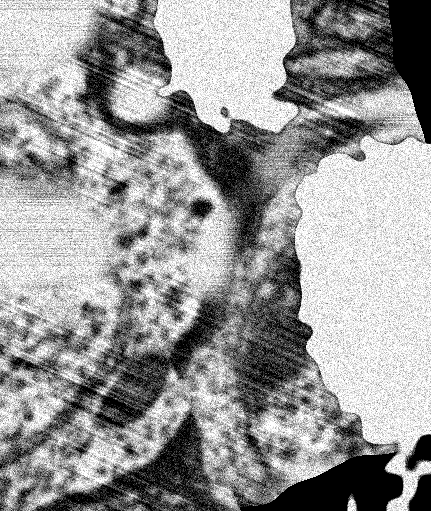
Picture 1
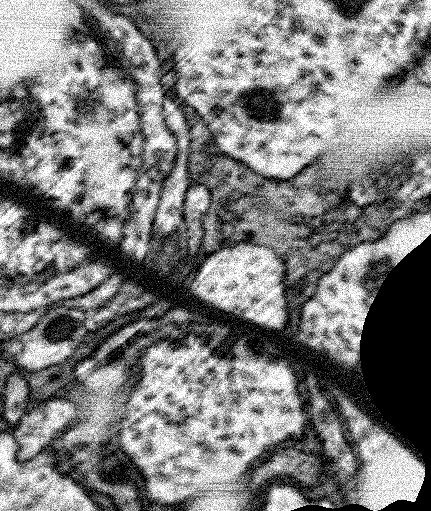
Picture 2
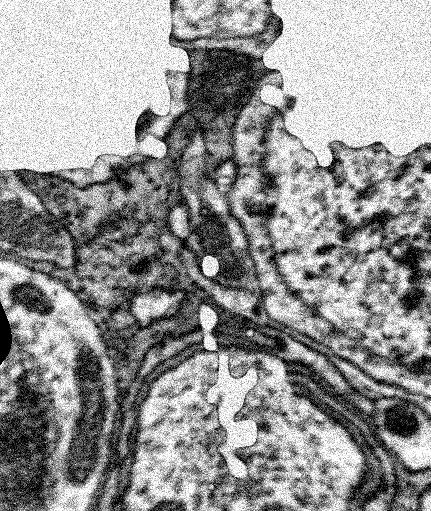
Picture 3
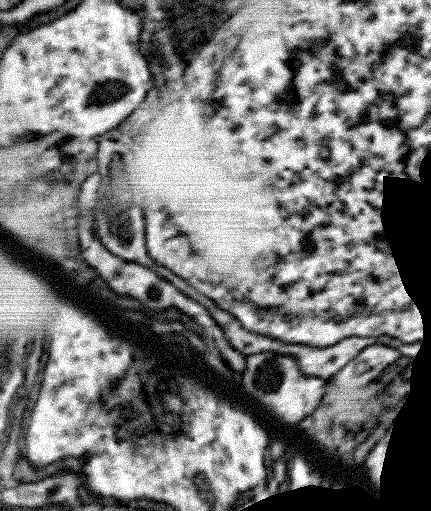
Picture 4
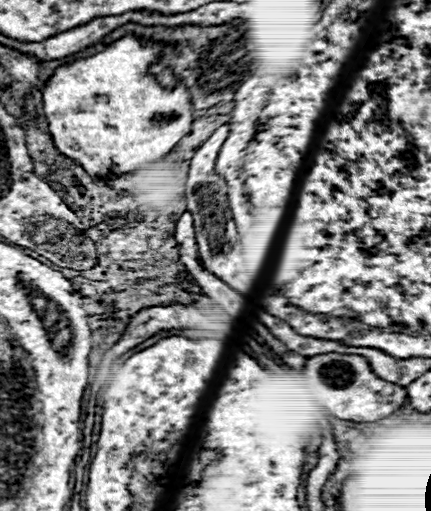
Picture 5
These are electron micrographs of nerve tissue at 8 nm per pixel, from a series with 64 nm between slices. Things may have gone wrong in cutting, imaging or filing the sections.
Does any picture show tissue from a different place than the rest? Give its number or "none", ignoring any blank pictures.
1

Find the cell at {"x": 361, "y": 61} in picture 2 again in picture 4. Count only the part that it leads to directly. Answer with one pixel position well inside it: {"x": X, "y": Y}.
{"x": 80, "y": 78}

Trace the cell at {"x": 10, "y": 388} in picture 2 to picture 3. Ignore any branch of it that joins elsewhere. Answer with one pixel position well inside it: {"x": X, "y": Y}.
{"x": 430, "y": 510}

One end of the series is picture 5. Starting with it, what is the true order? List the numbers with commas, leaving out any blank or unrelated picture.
5, 4, 3, 2

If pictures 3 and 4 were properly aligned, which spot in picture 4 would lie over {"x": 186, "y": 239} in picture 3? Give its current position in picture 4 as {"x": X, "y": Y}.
{"x": 92, "y": 209}

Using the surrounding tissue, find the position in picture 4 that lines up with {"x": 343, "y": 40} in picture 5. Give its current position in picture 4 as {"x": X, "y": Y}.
{"x": 300, "y": 9}

